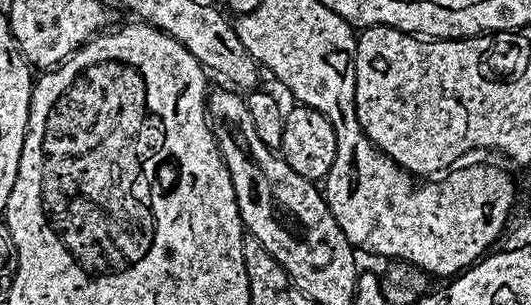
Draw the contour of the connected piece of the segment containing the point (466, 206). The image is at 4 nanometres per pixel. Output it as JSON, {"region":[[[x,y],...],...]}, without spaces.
{"region":[[[402,170],[402,179],[398,179],[398,195],[386,195],[386,207],[398,199],[398,215],[394,215],[394,211],[386,211],[386,219],[382,219],[382,211],[378,211],[378,231],[394,231],[394,251],[381,251],[379,258],[412,263],[429,276],[448,279],[473,266],[490,249],[488,247],[503,231],[512,207],[511,183],[494,175],[459,177],[456,171],[449,172],[447,177],[443,182],[440,179],[429,180],[427,189],[422,185],[415,188],[412,186],[413,176]]]}

